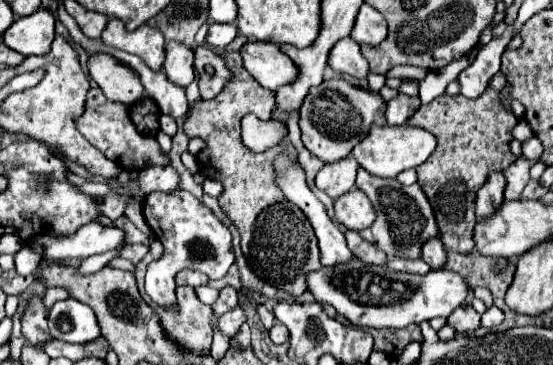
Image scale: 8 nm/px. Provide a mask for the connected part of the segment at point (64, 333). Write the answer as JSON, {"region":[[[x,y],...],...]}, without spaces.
{"region":[[[66,298],[50,308],[50,334],[56,340],[86,344],[100,338],[100,324],[90,306]]]}

